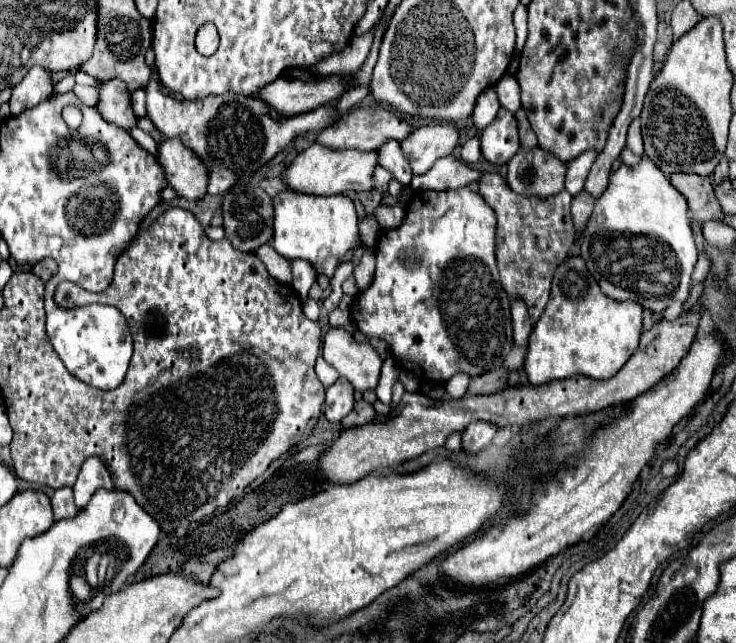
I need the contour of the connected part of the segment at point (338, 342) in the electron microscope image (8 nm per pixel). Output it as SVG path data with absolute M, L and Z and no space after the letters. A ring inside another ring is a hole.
M334 327L326 333L322 351L324 359L342 377L346 377L354 389L376 389L382 371L382 359L370 343L358 343L346 329Z

